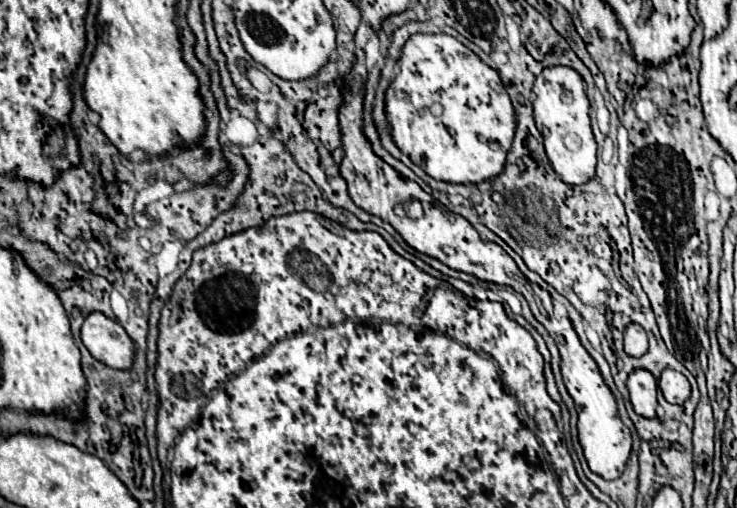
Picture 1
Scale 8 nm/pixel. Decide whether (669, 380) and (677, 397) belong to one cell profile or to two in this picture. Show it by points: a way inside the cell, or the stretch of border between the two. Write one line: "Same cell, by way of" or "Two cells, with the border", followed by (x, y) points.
Same cell, by way of (675, 388)

